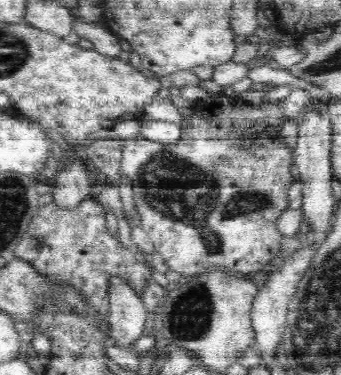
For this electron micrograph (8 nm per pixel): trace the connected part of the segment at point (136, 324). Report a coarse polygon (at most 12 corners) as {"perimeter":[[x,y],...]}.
{"perimeter":[[111,279],[111,344],[129,346],[149,313],[127,280]]}

